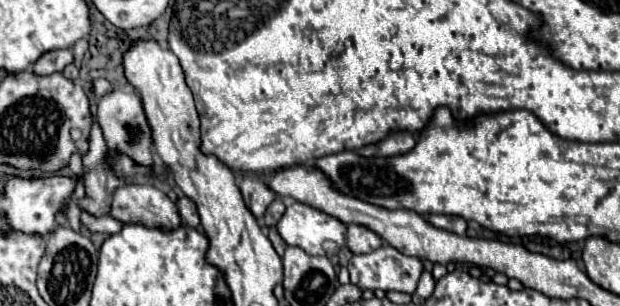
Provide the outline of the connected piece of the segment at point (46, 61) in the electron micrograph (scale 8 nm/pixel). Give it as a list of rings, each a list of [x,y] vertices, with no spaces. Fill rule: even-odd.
[[[53,50],[53,52],[47,52],[45,56],[41,56],[41,60],[37,60],[37,64],[33,66],[33,72],[37,72],[37,74],[63,72],[65,66],[69,66],[73,62],[75,62],[75,56],[71,50]]]

